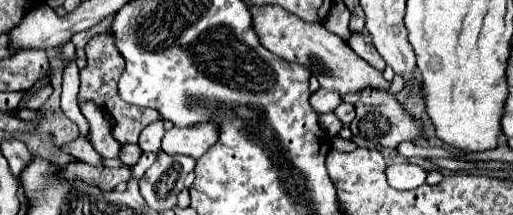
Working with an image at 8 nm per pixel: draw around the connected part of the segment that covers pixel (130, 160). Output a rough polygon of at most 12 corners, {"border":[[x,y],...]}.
{"border":[[122,144],[120,160],[128,166],[138,162],[142,150],[138,144]]}

